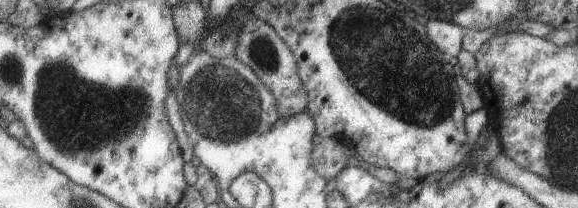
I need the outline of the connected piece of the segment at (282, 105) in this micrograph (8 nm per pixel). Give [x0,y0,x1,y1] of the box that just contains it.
[234,17,308,119]

